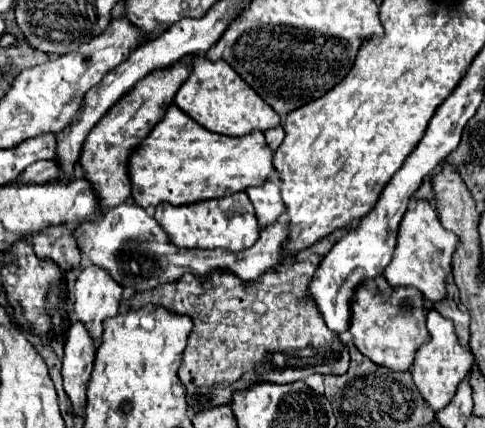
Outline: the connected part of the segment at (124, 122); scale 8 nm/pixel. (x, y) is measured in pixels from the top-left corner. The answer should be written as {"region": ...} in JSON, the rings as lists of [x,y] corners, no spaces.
{"region":[[[186,56],[176,66],[156,70],[142,78],[112,110],[92,128],[88,134],[82,154],[80,154],[80,166],[84,170],[84,178],[90,182],[92,190],[96,192],[100,200],[98,212],[106,212],[114,206],[120,206],[130,198],[130,180],[128,180],[128,156],[140,144],[140,140],[156,126],[156,122],[164,116],[166,108],[174,102],[174,94],[182,86],[182,82],[190,74],[190,60],[192,56]]]}

